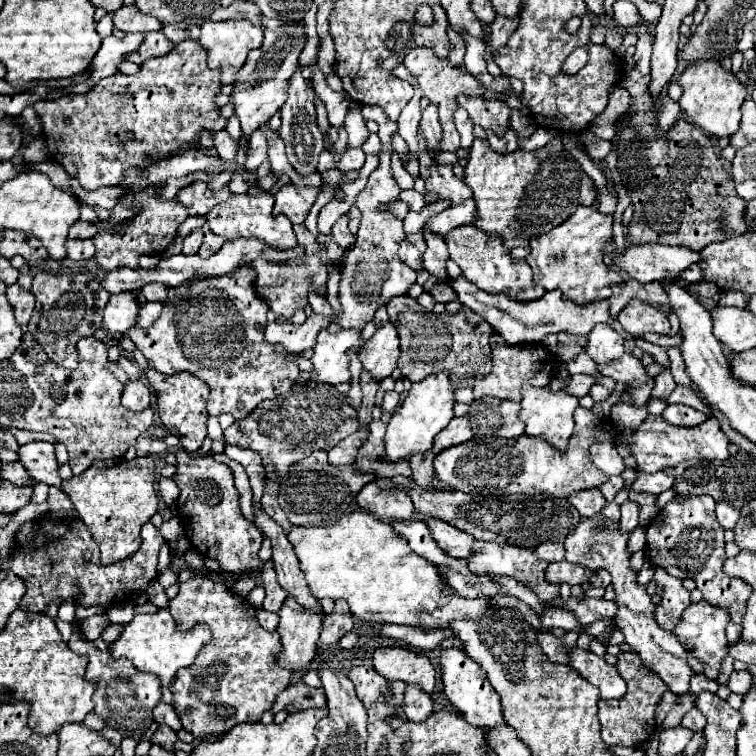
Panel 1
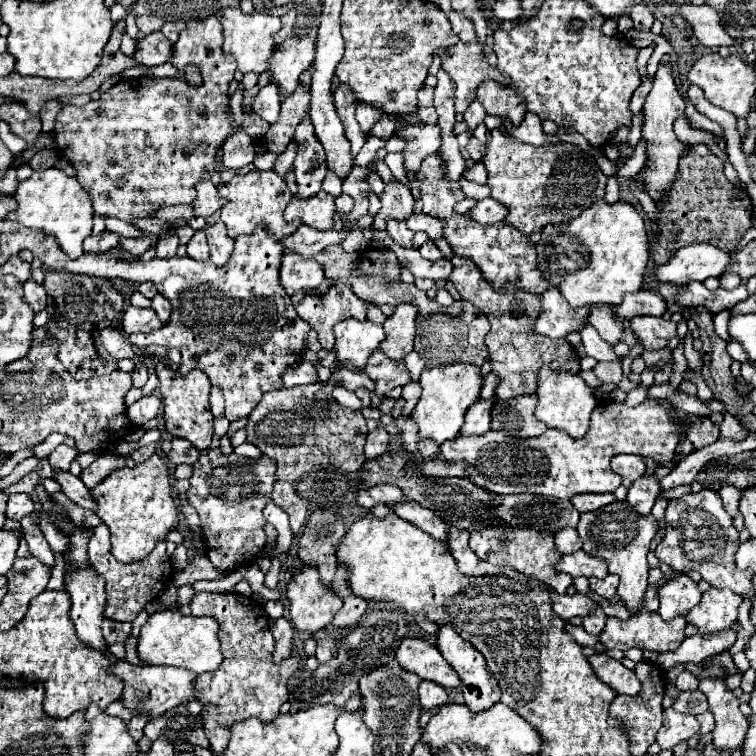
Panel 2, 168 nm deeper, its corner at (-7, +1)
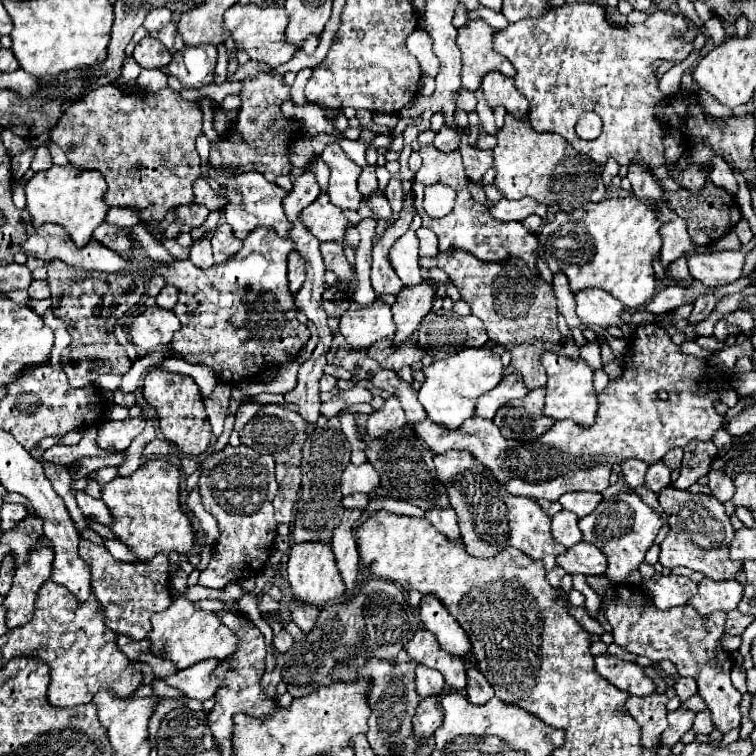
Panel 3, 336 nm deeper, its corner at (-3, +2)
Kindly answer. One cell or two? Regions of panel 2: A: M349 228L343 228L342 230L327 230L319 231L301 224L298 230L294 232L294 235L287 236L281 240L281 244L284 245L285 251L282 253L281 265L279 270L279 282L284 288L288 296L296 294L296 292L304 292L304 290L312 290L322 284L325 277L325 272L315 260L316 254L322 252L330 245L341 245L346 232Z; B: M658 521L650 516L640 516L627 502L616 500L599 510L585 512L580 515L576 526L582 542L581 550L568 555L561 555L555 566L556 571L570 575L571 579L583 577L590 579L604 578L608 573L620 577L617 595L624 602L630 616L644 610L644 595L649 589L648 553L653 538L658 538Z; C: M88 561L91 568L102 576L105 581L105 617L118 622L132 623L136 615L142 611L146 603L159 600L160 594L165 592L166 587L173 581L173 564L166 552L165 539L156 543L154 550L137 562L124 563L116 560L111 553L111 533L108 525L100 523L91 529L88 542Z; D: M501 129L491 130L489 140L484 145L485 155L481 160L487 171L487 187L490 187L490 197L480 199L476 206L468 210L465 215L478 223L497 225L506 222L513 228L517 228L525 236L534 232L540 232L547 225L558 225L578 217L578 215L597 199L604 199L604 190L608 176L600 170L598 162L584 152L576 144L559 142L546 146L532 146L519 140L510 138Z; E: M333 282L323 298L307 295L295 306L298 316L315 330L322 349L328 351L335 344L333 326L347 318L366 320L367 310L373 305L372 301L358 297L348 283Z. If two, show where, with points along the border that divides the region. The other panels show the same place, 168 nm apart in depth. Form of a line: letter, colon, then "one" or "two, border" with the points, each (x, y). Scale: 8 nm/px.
A: two, border (285, 250), (289, 249), (314, 259)
B: two, border (581, 550), (583, 549), (588, 554), (601, 558), (609, 572)
C: one
D: two, border (490, 197), (493, 197), (507, 209), (503, 220)
E: one

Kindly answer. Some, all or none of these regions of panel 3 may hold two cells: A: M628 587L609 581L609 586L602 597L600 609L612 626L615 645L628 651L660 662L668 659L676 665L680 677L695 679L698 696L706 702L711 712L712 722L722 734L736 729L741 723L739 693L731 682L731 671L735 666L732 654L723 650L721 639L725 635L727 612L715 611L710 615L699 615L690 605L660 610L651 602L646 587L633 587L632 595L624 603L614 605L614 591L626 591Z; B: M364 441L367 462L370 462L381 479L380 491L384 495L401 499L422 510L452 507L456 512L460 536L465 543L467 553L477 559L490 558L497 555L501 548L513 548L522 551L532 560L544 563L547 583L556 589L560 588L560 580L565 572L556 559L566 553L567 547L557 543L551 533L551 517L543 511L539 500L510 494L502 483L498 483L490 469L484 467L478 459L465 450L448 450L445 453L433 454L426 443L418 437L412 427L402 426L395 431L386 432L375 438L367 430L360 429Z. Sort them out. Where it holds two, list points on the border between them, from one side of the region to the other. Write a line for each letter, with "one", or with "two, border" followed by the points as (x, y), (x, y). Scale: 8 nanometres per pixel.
A: one
B: two, border (435, 454), (433, 458), (435, 476), (444, 488), (449, 505)

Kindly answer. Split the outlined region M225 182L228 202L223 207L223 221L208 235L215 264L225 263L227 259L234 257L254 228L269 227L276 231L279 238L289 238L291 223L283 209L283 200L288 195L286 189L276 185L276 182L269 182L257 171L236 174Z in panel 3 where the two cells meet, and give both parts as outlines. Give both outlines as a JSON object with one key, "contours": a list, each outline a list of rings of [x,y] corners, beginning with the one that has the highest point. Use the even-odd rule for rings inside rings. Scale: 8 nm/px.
{"contours":[[[[247,171],[239,173],[225,180],[226,197],[228,202],[222,211],[222,219],[230,225],[234,237],[239,241],[245,241],[249,233],[257,227],[269,227],[274,229],[279,238],[289,238],[290,220],[286,218],[283,209],[283,200],[288,195],[288,191],[276,182],[271,183],[257,171]]],[[[224,221],[220,222],[214,232],[208,235],[208,238],[213,249],[215,264],[225,263],[243,247],[243,242],[234,237],[230,225]]]]}

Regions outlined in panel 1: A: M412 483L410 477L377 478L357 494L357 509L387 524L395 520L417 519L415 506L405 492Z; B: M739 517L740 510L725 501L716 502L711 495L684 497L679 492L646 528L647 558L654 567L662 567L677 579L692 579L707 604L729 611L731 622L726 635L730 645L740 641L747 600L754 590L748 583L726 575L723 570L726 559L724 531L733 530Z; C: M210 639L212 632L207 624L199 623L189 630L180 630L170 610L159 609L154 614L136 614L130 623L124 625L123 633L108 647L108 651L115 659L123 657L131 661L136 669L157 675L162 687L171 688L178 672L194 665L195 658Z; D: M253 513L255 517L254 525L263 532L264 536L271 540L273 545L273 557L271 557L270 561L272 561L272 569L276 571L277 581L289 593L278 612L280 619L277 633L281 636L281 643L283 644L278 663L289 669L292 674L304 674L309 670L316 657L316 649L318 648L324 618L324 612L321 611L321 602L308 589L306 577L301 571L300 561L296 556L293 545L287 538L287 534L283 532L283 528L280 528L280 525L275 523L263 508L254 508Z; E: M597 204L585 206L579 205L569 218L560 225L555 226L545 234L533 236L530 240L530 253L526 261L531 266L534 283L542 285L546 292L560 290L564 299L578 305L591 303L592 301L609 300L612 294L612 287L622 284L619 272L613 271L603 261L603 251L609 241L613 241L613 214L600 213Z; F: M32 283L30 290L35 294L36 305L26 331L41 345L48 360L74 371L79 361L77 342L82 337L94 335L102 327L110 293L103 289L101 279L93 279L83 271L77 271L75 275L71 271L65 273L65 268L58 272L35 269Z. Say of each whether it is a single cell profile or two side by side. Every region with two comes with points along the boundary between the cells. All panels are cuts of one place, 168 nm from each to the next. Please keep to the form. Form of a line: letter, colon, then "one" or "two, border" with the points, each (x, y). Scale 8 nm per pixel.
A: one
B: two, border (716, 502), (714, 508), (716, 520), (724, 530)
C: one
D: two, border (289, 595), (303, 606), (320, 611)
E: one
F: one

